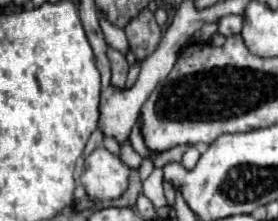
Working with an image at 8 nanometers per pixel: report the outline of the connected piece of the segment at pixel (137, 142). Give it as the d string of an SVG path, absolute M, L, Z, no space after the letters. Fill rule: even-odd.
M140 119L136 121L136 125L134 125L134 129L132 129L132 135L130 135L130 143L132 143L132 147L134 147L134 151L140 155L140 157L150 157L150 159L156 159L158 157L158 153L154 153L154 151L150 151L148 147L146 147L146 143L144 143L144 139L142 139L142 135L140 135Z

